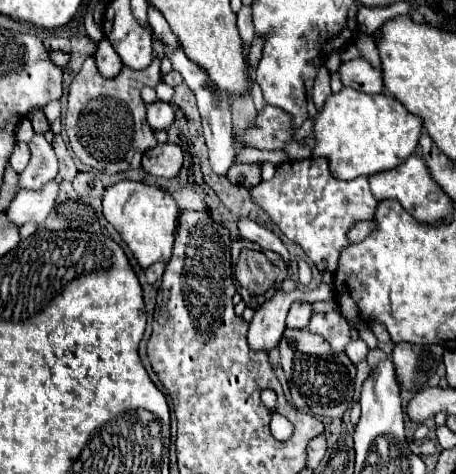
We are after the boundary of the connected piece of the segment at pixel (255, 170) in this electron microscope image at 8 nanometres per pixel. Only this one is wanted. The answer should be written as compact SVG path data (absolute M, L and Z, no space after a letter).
M236 163L228 171L228 181L234 183L234 185L254 187L254 185L260 183L260 167L258 165L242 165L242 163Z

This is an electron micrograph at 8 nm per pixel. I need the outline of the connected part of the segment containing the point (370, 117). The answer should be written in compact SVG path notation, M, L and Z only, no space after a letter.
M342 87L338 95L328 97L322 113L318 113L314 121L314 137L318 143L312 157L326 159L330 173L334 173L336 179L354 179L358 175L370 177L402 165L418 147L422 129L424 121L408 113L394 97L386 93L366 95L356 89Z

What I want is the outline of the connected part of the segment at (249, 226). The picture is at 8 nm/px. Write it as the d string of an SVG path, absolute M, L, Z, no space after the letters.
M244 217L244 219L238 221L238 231L240 231L242 239L258 243L262 249L270 249L270 251L280 253L284 257L286 265L288 265L288 251L286 251L284 243L270 229L266 229L266 227L262 227L262 225L258 225L258 223Z

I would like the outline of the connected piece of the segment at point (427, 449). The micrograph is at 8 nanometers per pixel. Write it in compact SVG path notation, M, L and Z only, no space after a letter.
M408 439L410 450L417 455L431 455L437 450L436 441L426 441L422 445L417 446L413 444L411 439Z

